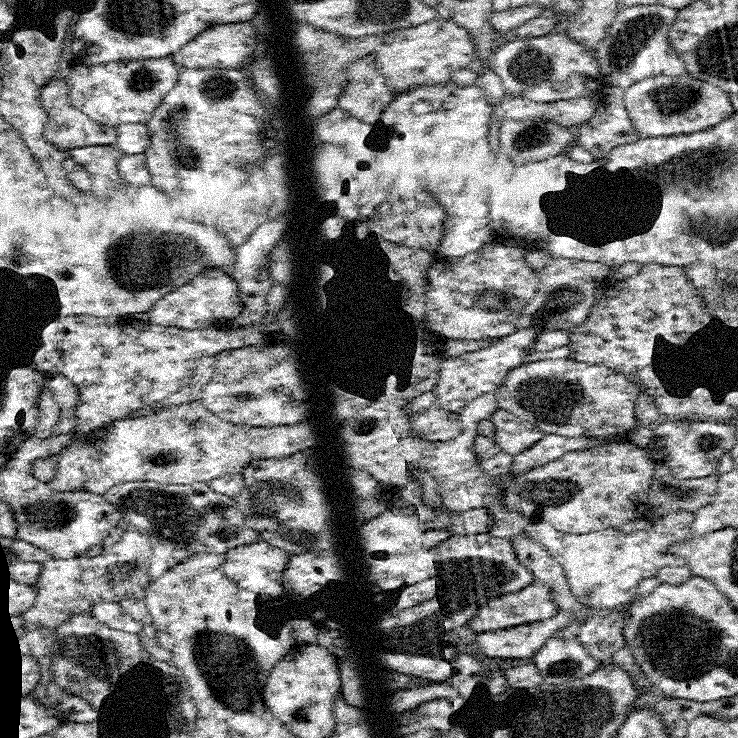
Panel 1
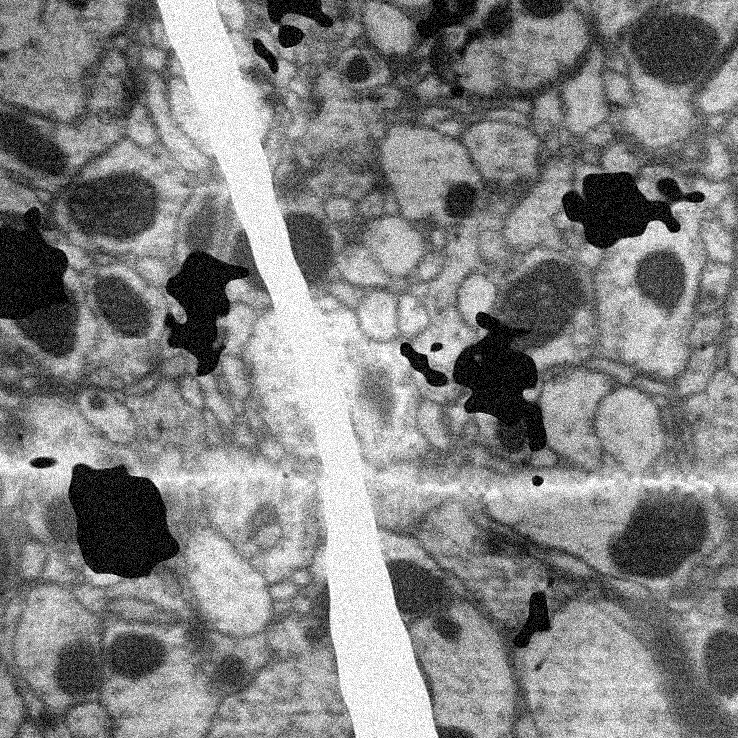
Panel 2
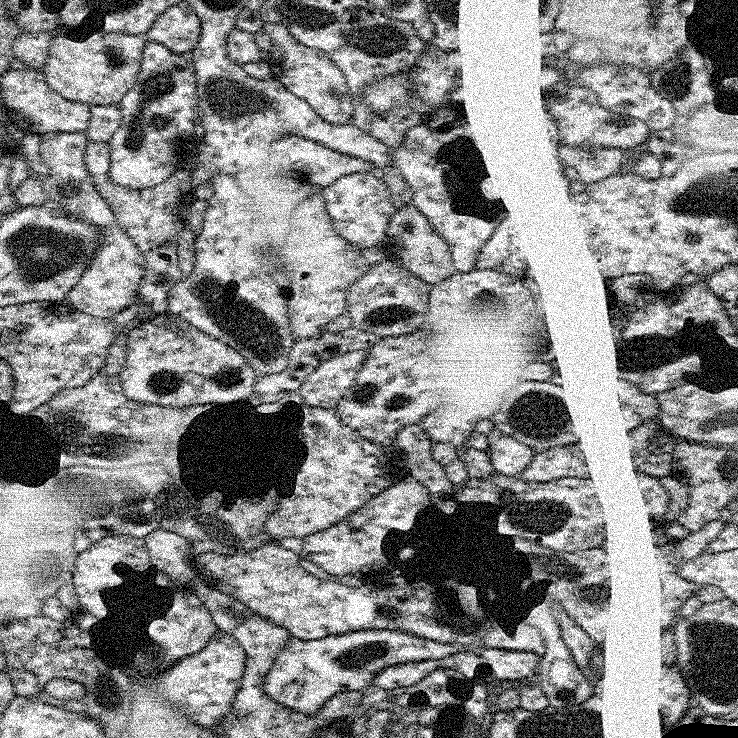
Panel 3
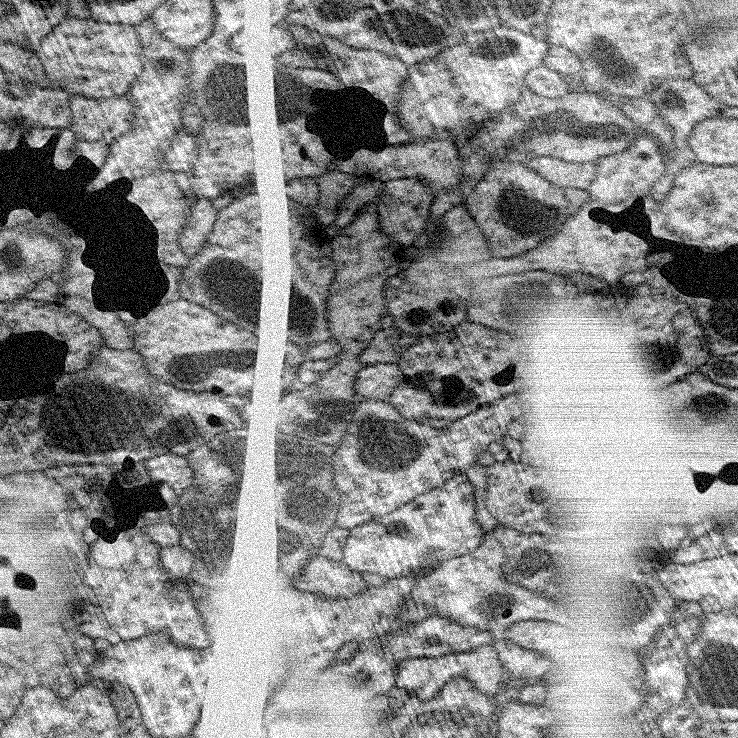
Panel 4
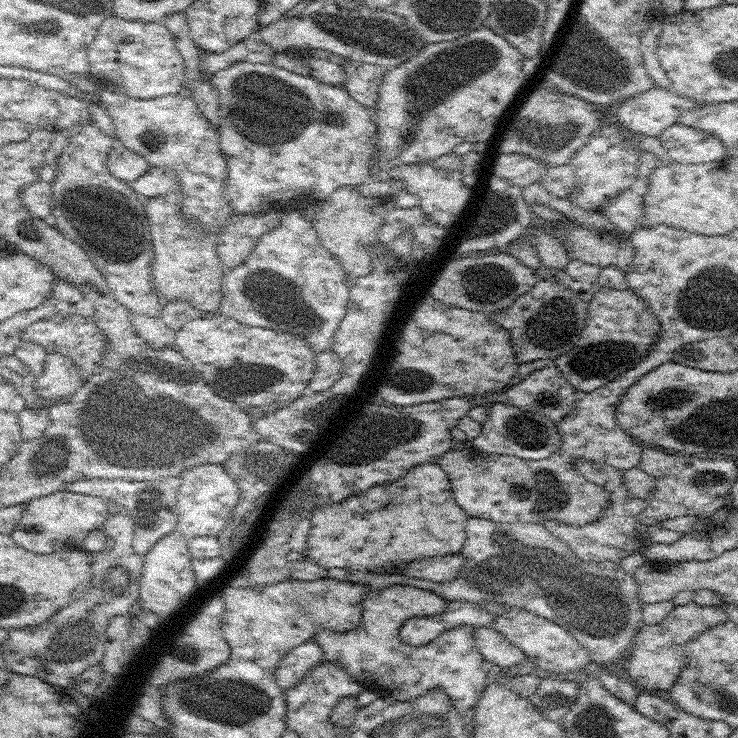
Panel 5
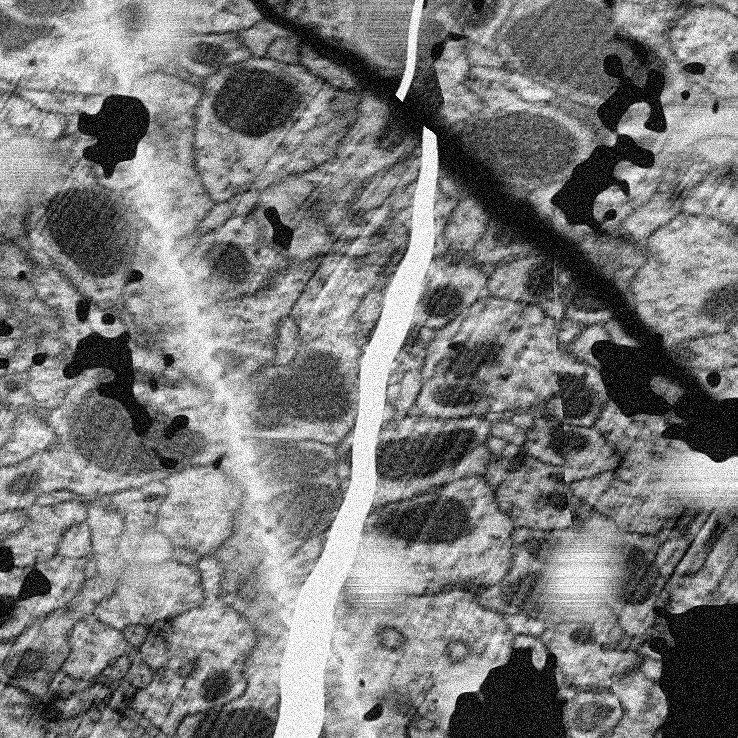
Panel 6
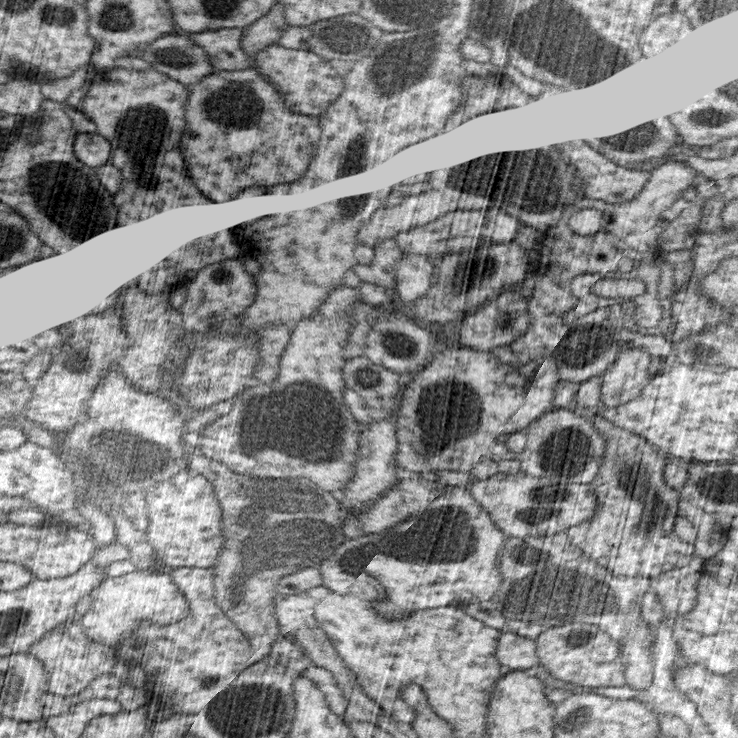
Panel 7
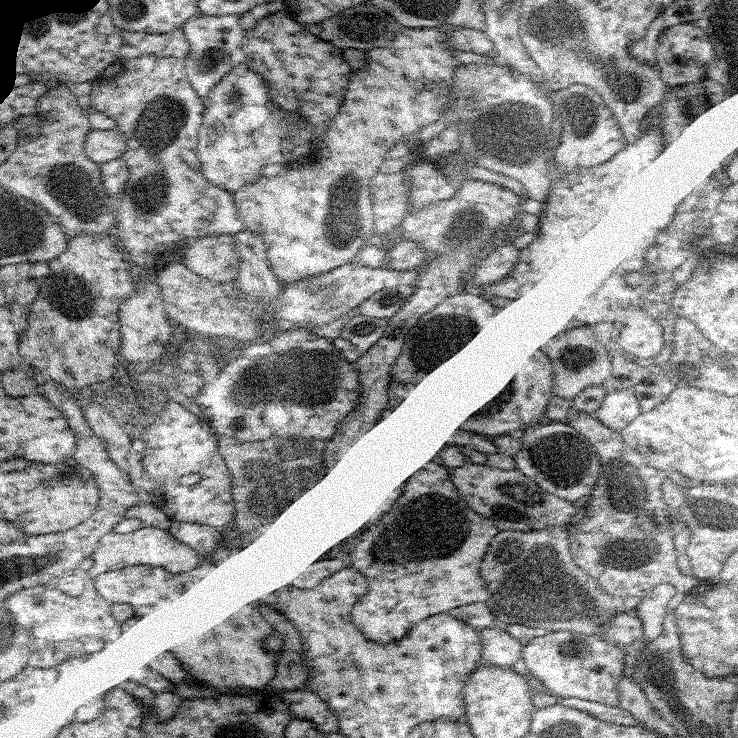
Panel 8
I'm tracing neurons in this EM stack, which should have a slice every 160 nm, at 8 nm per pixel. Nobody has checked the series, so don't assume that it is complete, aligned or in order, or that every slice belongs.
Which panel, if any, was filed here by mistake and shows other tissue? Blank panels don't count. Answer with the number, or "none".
2

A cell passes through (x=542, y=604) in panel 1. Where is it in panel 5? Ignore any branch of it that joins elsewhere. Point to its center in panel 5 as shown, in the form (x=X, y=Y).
(x=548, y=646)

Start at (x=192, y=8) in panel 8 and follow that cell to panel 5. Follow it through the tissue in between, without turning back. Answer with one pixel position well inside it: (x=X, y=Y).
(x=140, y=60)

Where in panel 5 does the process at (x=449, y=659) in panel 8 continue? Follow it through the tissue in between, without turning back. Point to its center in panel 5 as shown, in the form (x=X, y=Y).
(x=374, y=655)

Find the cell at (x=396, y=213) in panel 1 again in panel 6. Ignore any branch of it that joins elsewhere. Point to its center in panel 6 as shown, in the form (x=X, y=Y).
(x=469, y=222)

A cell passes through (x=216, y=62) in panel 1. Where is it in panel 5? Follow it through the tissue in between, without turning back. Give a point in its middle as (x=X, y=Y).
(x=229, y=12)

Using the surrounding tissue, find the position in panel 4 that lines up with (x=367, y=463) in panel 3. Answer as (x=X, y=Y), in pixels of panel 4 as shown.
(x=415, y=458)

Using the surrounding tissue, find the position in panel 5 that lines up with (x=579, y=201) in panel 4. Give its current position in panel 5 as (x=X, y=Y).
(x=538, y=189)

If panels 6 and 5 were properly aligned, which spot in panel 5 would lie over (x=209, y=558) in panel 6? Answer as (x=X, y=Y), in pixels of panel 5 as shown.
(x=223, y=551)

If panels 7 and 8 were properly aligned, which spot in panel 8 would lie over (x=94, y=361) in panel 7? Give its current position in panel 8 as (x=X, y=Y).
(x=84, y=301)

